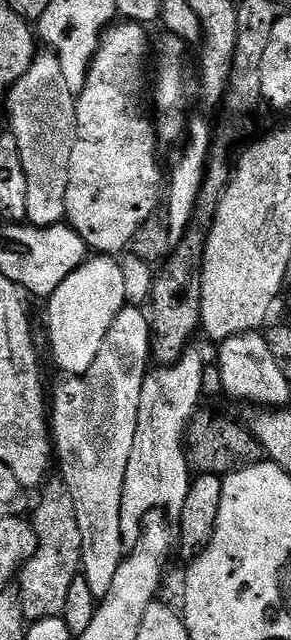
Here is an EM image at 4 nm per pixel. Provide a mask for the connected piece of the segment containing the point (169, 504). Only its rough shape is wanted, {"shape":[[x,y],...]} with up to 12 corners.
{"shape":[[205,358],[148,370],[121,493],[124,548],[150,511],[178,521]]}

